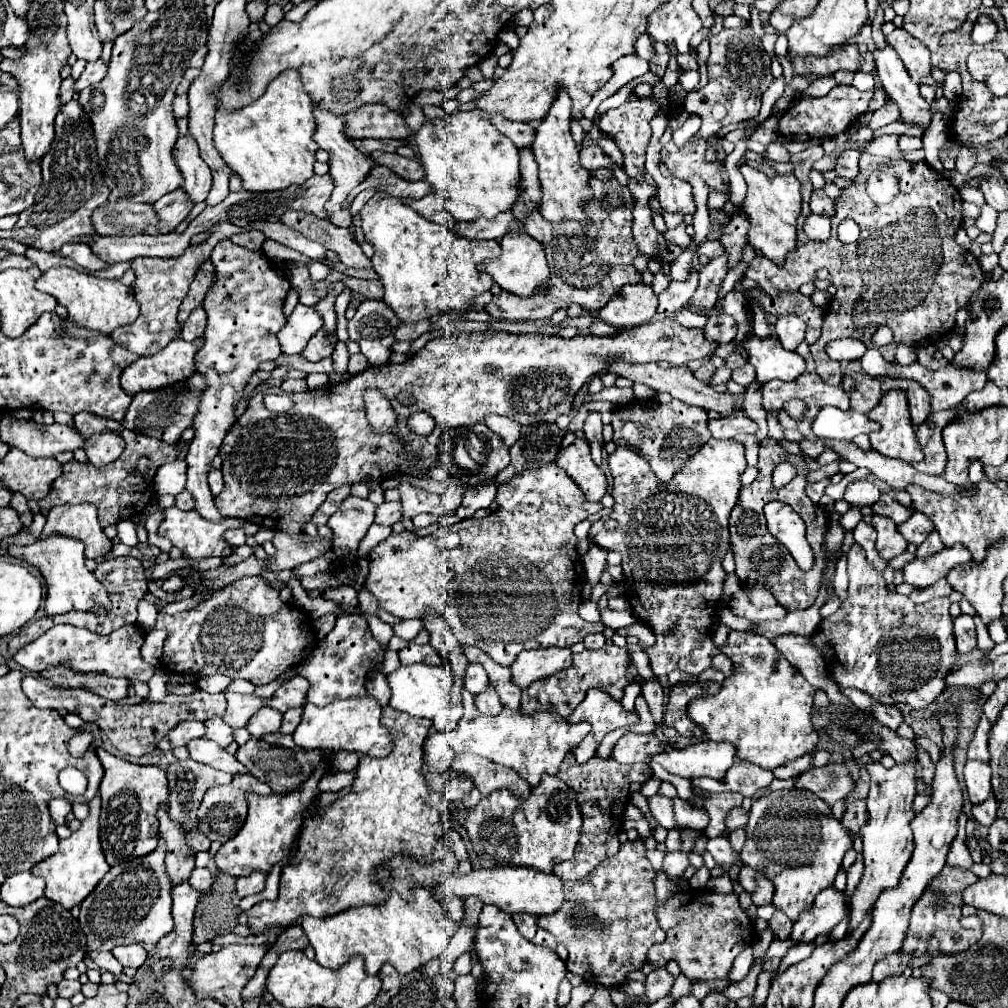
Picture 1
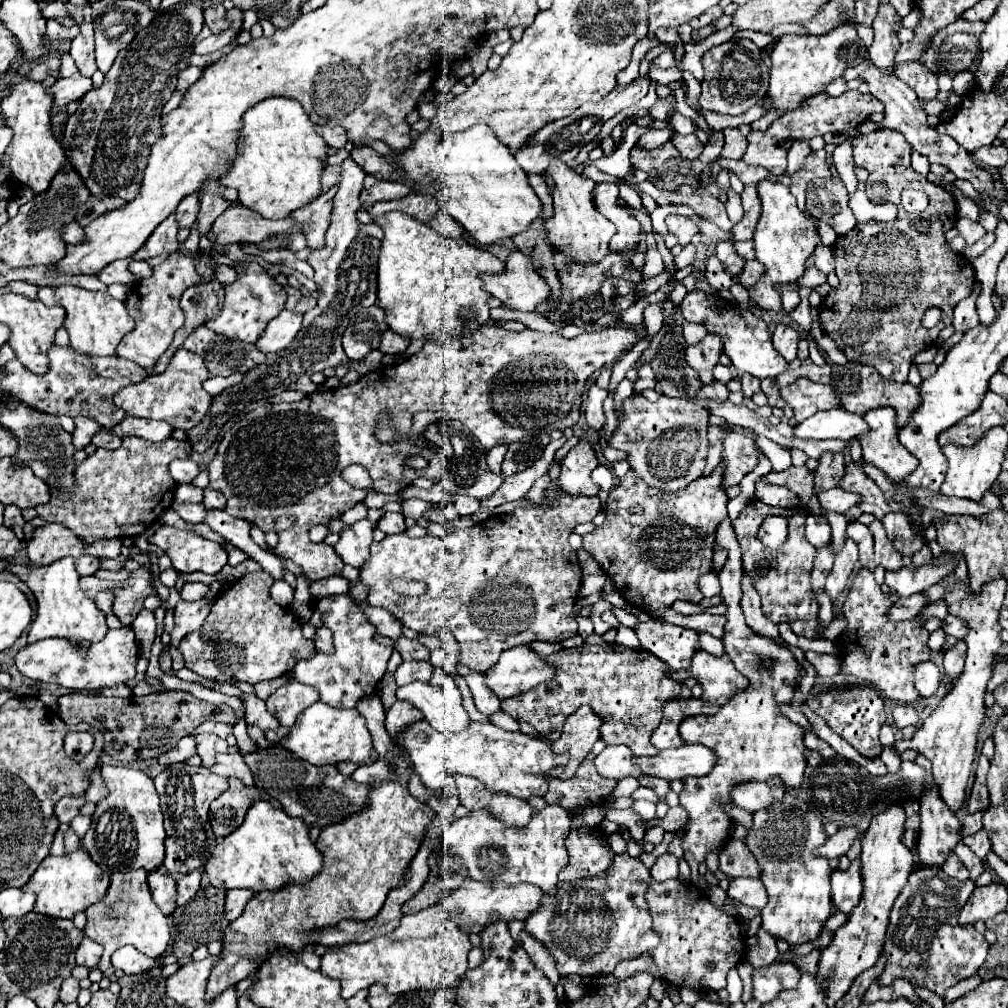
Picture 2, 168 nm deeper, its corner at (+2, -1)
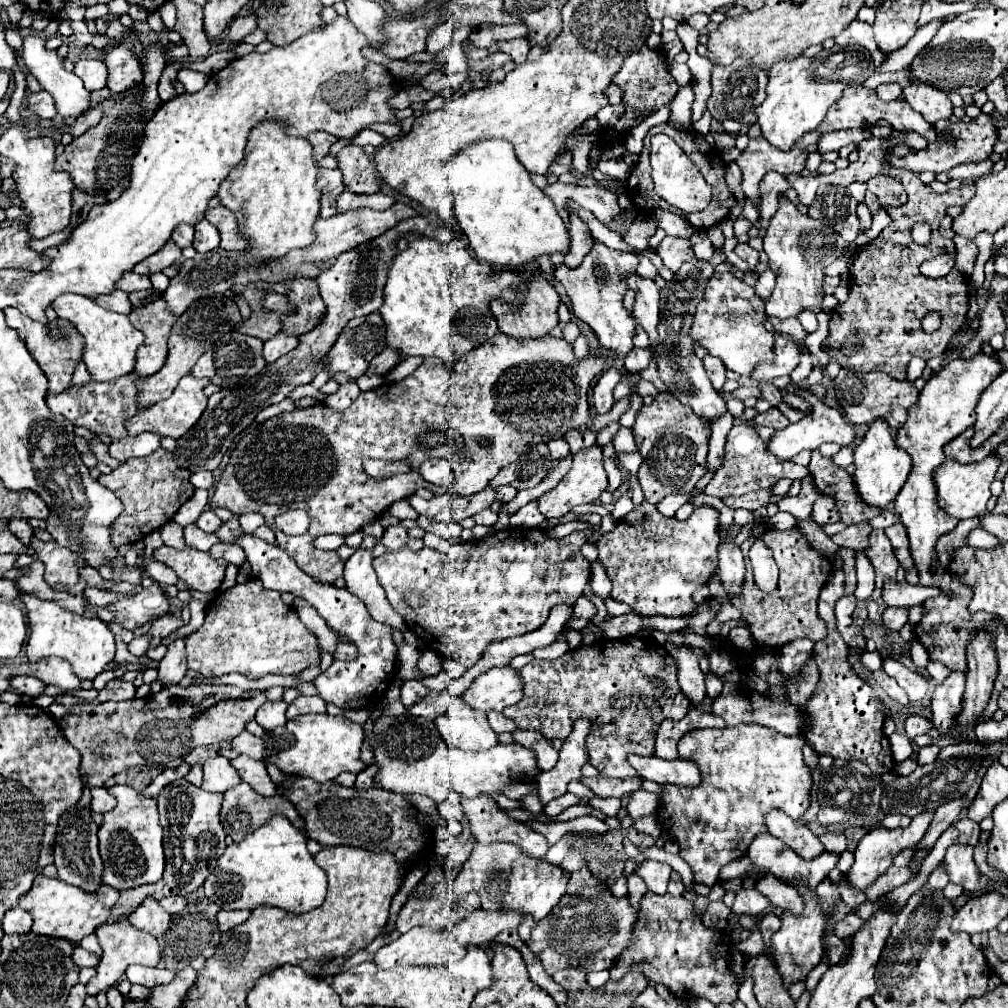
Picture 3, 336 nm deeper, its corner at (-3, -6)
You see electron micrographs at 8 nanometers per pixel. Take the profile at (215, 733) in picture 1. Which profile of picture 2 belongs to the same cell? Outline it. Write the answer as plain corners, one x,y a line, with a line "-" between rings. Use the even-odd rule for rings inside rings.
197,735
195,745
197,745
197,753
203,759
203,767
213,767
215,755
227,751
227,743
223,739
217,739
215,735

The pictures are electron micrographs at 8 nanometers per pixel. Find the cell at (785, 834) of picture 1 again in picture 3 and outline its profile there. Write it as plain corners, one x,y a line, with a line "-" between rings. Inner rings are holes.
808,888
802,894
802,900
804,900
802,916
794,916
792,912
784,912
782,914
782,928
772,936
772,944
774,944
772,960
776,962
786,986
792,986
794,982
804,980
806,974
822,960
822,954
824,954
824,946
822,946
824,912
822,912
822,906
820,906
822,900
812,888

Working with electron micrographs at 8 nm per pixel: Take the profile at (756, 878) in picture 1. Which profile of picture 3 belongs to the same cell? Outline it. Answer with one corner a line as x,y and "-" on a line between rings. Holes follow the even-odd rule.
750,888
750,890
736,892
736,900
734,900
732,912
734,914
750,914
750,916
756,916
756,914
766,912
768,908
770,908
770,900
766,900
766,896
762,896
754,888

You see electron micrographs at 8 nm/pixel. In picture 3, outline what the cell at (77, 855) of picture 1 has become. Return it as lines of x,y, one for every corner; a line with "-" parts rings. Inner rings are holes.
40,874
34,880
34,886
30,888
30,892
26,892
20,898
20,904
34,918
32,932
38,932
44,936
58,936
58,938
66,938
74,944
80,944
80,940
86,934
92,934
100,924
104,924
110,918
110,912
112,912
114,904
118,902
118,896
120,896
120,892
106,884
100,884
96,892
86,892
84,888
78,888
78,886
66,884
58,878
48,878
48,876

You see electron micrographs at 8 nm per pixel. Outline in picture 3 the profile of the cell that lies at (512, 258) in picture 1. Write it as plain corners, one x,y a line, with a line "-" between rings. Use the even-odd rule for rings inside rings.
530,276
526,282
526,300
520,306
510,306
504,300
492,300
490,310
498,322
498,330
514,336
514,338
544,338
548,336
548,330
552,330
558,324
558,304
560,296
554,290
554,286
544,276

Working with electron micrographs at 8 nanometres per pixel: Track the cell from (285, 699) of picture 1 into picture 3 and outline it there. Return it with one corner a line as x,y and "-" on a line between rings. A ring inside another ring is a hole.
298,696
286,710
286,718
296,718
308,712
326,712
326,702
320,696

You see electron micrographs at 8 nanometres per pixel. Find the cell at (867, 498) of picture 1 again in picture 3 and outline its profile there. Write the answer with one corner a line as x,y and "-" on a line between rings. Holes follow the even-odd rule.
820,494
812,506
812,516
816,520
816,524
824,526
824,524
830,524
830,522
838,522
840,520
840,512
836,508
836,502
832,496
826,496
826,494

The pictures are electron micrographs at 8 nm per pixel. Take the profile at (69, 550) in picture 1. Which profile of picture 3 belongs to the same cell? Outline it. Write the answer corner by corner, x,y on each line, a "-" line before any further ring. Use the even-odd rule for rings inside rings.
22,592
20,598
26,604
28,622
32,630
26,644
26,654
30,662
36,662
46,656
62,656
72,664
72,670
82,680
94,680
100,672
114,668
114,634
110,632
106,622
76,614
56,600
42,600
26,592

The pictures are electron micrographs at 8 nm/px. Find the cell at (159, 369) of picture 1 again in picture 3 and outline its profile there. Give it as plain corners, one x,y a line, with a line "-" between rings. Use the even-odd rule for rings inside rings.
192,374
184,376
178,386
174,388
172,396
166,400
160,400
156,404
150,404
146,408
140,408
136,412
136,416
132,416
130,420
126,420
126,430
128,434
136,436
140,432
156,432
160,436
172,436
172,438
180,438
182,434
186,434
202,416
202,412
206,410
206,402
208,398
204,396
204,388
210,384
210,378
194,378

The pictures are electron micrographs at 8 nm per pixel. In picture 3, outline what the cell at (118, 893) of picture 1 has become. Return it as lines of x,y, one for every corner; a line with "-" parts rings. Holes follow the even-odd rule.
124,916
122,920
116,920
112,924
102,924
96,928
94,932
98,936
98,942
104,950
102,960
96,968
96,976
86,984
86,992
88,994
98,994
100,990
108,990
110,986
114,986
116,982
122,980
126,966
130,964
142,964
142,966
158,966
158,962
162,960
162,940
156,936
150,936
148,932
142,932
138,928
134,928
128,920
128,916

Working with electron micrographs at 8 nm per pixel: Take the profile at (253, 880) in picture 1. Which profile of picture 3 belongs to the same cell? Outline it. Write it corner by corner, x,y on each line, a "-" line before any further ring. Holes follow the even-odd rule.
220,910
218,912
218,930
226,932
238,924
242,924
250,916
250,910

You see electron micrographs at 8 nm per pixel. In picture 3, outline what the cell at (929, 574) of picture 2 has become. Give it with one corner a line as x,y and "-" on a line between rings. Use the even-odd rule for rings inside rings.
884,582
884,604
886,606
902,606
912,608
916,604
926,602
928,598
934,598
940,594
940,588
934,590
934,586
922,586
922,584
908,584
908,582

